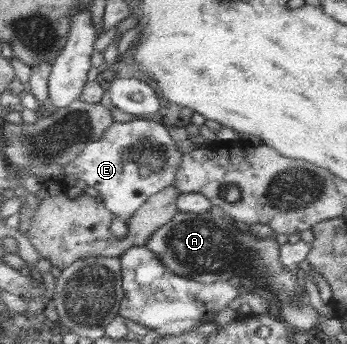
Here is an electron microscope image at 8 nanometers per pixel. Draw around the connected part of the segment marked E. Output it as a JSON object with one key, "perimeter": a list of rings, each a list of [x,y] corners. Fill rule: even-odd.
{"perimeter":[[[139,117],[128,123],[113,123],[103,135],[75,158],[71,165],[62,169],[62,177],[83,180],[87,186],[99,193],[99,199],[113,213],[109,231],[115,239],[127,235],[127,219],[149,196],[171,186],[181,153],[166,126],[153,121],[151,117]]]}

